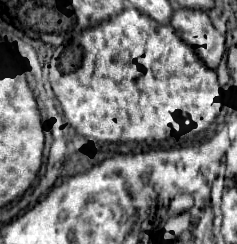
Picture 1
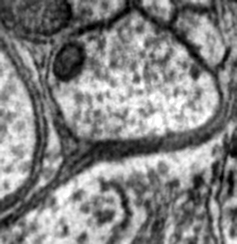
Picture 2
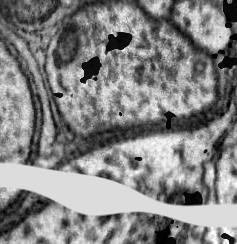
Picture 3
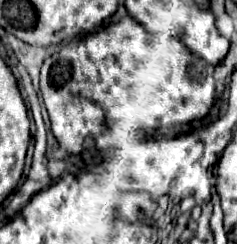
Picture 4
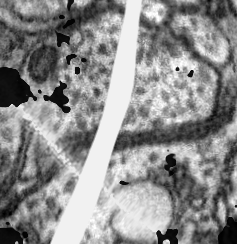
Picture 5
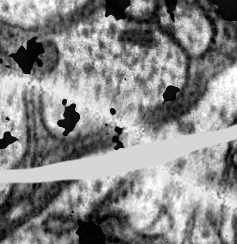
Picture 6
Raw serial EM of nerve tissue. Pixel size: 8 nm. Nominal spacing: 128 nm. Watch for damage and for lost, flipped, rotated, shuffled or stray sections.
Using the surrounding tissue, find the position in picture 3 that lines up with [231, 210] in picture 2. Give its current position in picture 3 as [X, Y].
[231, 198]

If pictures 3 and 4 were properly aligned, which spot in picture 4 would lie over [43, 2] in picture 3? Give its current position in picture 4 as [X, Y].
[41, 18]

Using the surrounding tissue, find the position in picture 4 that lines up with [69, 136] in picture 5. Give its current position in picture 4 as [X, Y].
[85, 148]

